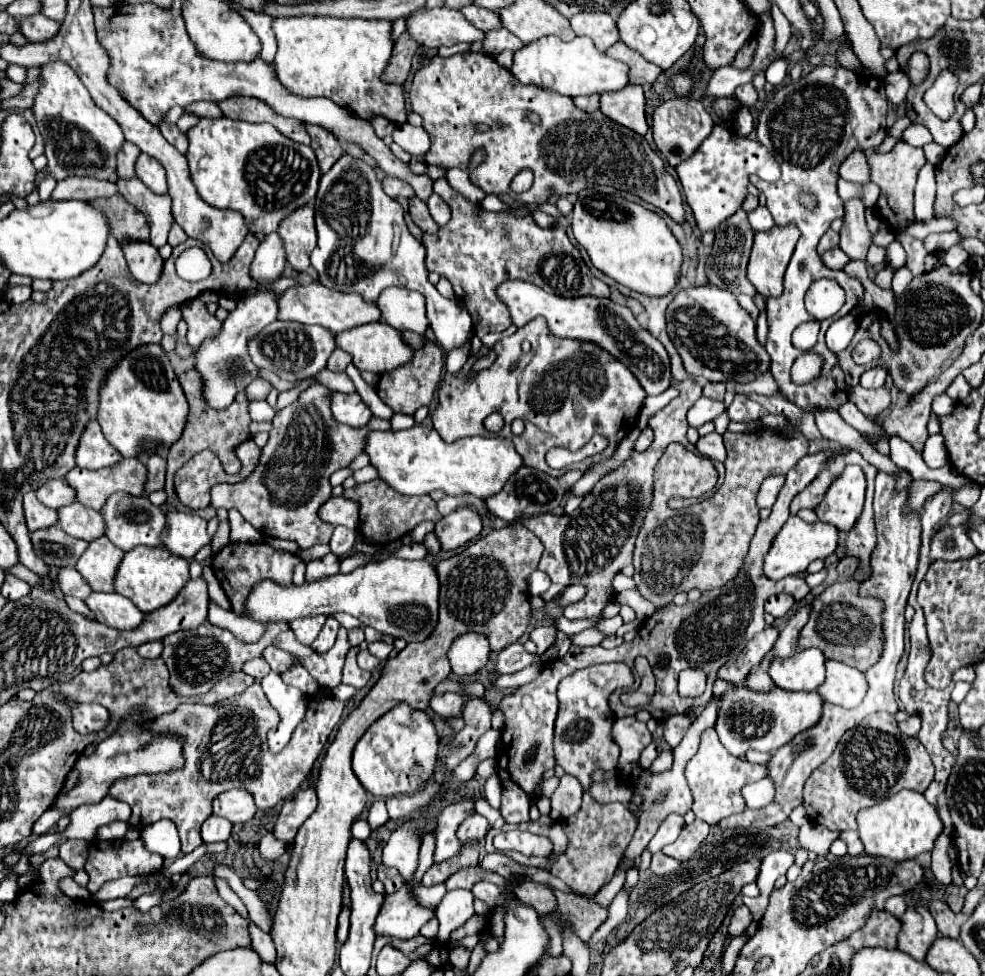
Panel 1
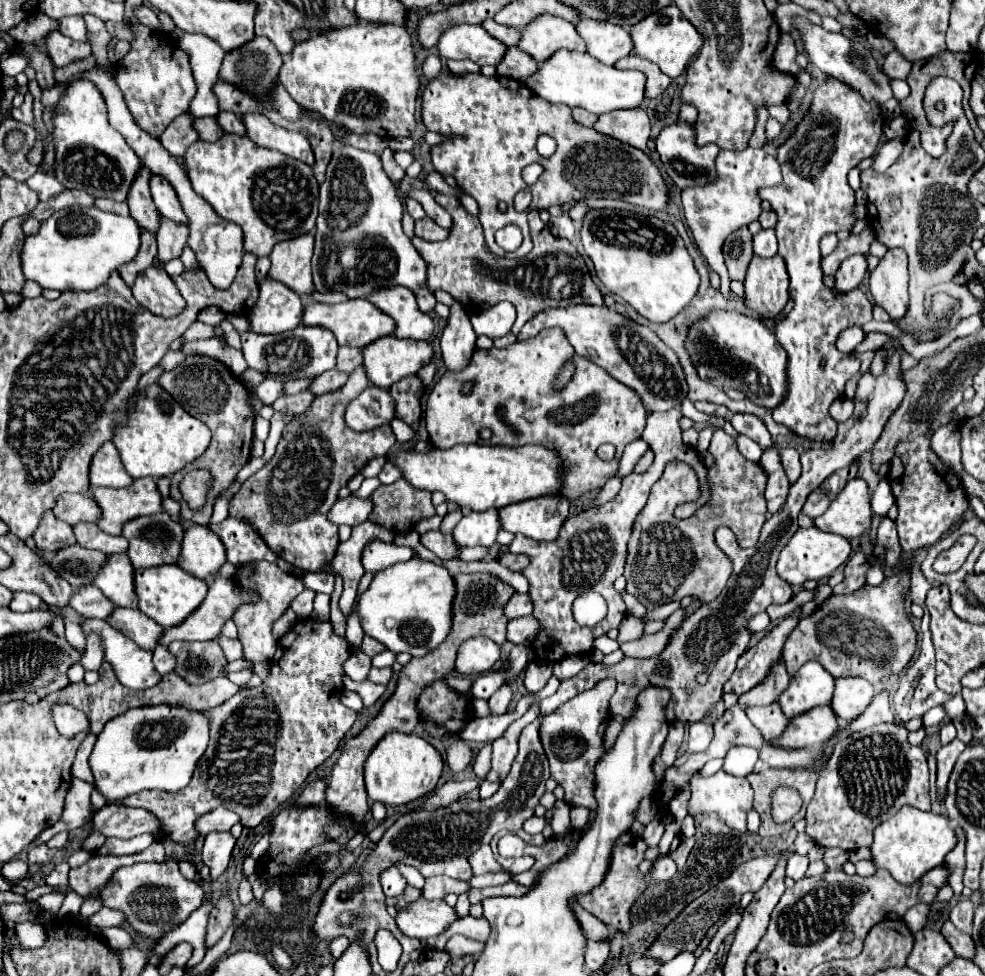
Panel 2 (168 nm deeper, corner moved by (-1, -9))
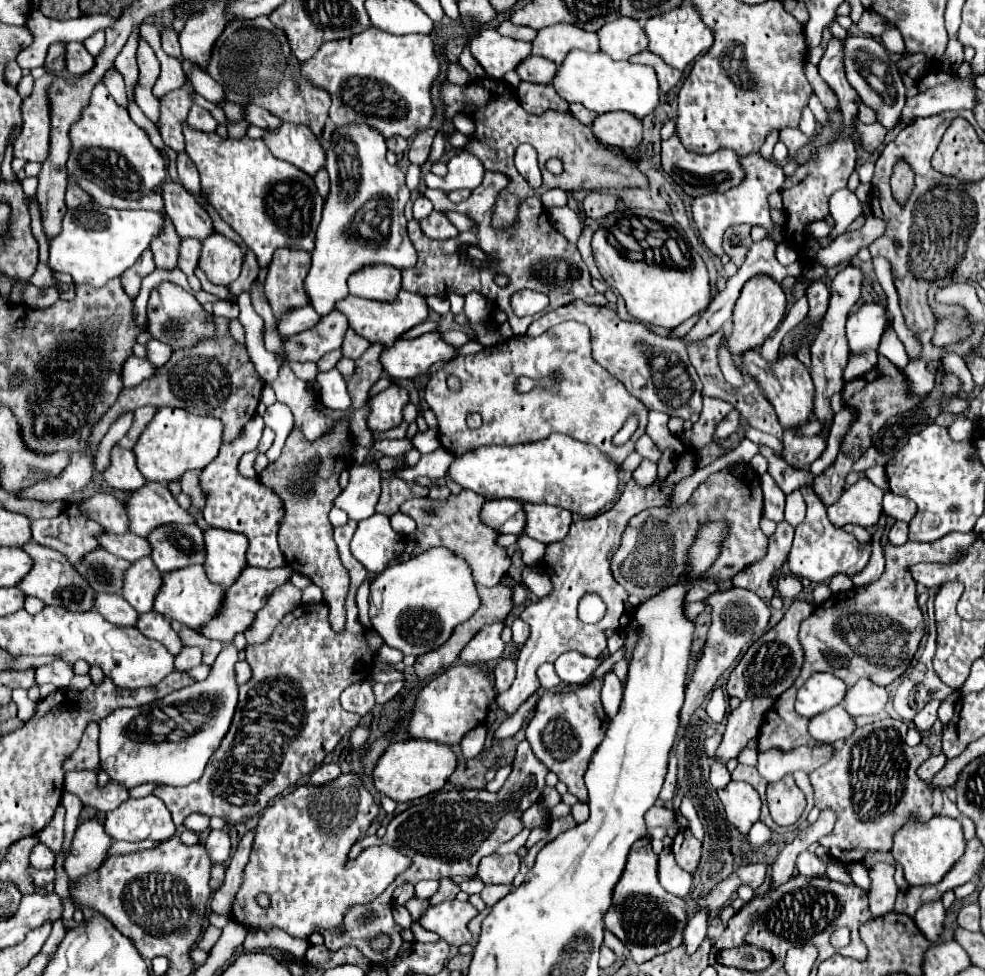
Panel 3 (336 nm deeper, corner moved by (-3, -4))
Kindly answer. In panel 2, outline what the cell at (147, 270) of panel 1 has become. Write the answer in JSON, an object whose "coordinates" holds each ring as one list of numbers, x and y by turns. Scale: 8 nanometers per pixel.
{"coordinates":[[152,266,136,278,132,294,148,312,162,318,178,316,186,308,186,300,180,296,172,278]]}

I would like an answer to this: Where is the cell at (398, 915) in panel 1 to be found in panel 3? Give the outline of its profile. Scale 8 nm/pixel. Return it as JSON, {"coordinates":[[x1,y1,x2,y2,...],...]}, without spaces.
{"coordinates":[[452,899,438,905,428,905,418,923,428,931,438,933,452,947,460,947,464,943,470,943,472,933,466,925,476,915,478,911,468,901,462,903,458,899]]}

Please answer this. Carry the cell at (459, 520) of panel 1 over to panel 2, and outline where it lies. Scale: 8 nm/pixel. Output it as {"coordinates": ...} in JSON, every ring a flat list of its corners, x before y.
{"coordinates":[[496,510,470,512,454,528,454,538,462,546,492,546,500,532,500,518]]}

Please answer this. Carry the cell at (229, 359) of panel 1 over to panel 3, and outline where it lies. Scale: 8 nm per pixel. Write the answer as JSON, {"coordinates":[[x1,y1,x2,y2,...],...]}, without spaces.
{"coordinates":[[306,305,306,307,298,307,294,311,284,311,276,319,276,329,280,335,294,335,304,329,310,329,312,325,318,323,318,319,320,319,320,315,314,311,314,307]]}

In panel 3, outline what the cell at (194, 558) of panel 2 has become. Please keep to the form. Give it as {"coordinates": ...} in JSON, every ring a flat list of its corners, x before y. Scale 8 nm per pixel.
{"coordinates":[[210,527,204,531,204,543,206,543,204,571,208,579,218,585,230,587,230,583,234,583,234,579,246,565,248,539,240,533]]}

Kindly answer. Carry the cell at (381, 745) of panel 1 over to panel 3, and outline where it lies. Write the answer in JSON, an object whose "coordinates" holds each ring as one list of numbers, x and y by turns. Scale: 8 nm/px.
{"coordinates":[[420,739,396,741,382,753,382,757,374,767,374,787,382,795,398,803,404,803,440,791,448,781,448,777,454,773,454,769,456,769,456,755,448,745,438,745,434,741,420,741]]}

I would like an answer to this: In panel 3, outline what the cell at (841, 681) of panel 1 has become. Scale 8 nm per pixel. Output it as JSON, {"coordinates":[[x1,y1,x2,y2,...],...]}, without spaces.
{"coordinates":[[860,679,854,687,846,691,842,705,852,717,860,717,860,715,878,713,880,709,884,709,886,701,888,693,884,687,872,683,870,679]]}

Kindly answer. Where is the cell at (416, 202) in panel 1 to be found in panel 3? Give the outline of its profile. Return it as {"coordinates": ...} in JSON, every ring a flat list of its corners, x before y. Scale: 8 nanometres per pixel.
{"coordinates":[[432,211,426,219,420,221,420,227,422,227,422,233,430,239,450,239,458,235,458,229,440,211]]}

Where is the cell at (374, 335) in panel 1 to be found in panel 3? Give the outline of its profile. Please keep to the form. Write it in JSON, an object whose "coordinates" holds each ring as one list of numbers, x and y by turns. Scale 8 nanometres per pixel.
{"coordinates":[[438,331,424,333,416,339,398,337,394,345,384,347,380,355,380,363,384,373,394,379,416,379,424,375,434,363,452,359,454,347,442,341]]}

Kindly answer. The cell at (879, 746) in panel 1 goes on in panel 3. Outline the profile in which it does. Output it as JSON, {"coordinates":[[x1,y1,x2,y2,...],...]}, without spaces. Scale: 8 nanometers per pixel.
{"coordinates":[[892,717,858,727,854,735,850,735,850,739,846,739,840,749,838,747,834,749,834,757,826,765,810,773,816,807,820,811,832,809,836,813,834,829,828,835,824,835,818,843,826,847,828,853,840,863,862,861,866,851,890,851,894,831,902,827,910,815,916,815,920,821,928,821,934,815,932,789,924,779,916,775,916,769,930,757,930,749,924,743,910,747,906,743,906,731,908,731,906,723]]}

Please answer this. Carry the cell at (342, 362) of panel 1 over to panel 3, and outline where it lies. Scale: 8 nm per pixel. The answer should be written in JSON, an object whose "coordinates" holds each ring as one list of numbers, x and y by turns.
{"coordinates":[[348,329,346,337,344,337,344,343,342,343,342,355,356,361,358,357,362,357,362,353,370,347,370,343,362,337,358,337,352,329]]}

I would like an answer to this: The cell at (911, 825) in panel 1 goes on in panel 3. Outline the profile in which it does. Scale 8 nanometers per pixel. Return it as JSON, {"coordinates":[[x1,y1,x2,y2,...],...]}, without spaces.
{"coordinates":[[934,815,930,821,918,821,910,817,902,829,894,833,892,855,904,867,904,877,908,885,934,885,938,883,950,867,962,857,966,841,962,835,960,821,944,815]]}

